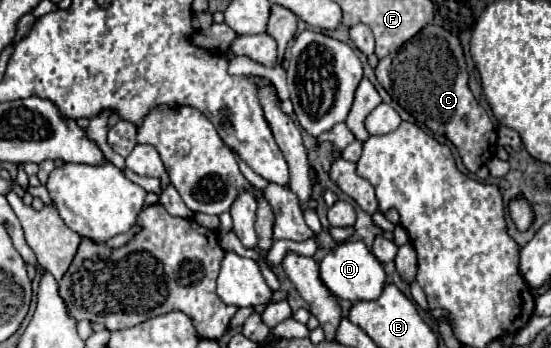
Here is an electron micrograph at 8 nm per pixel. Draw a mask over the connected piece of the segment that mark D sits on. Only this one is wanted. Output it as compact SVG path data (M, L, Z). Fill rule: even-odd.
M342 242L336 248L332 248L320 262L320 278L334 296L350 302L376 300L386 284L386 272L382 264L364 246L364 242Z

